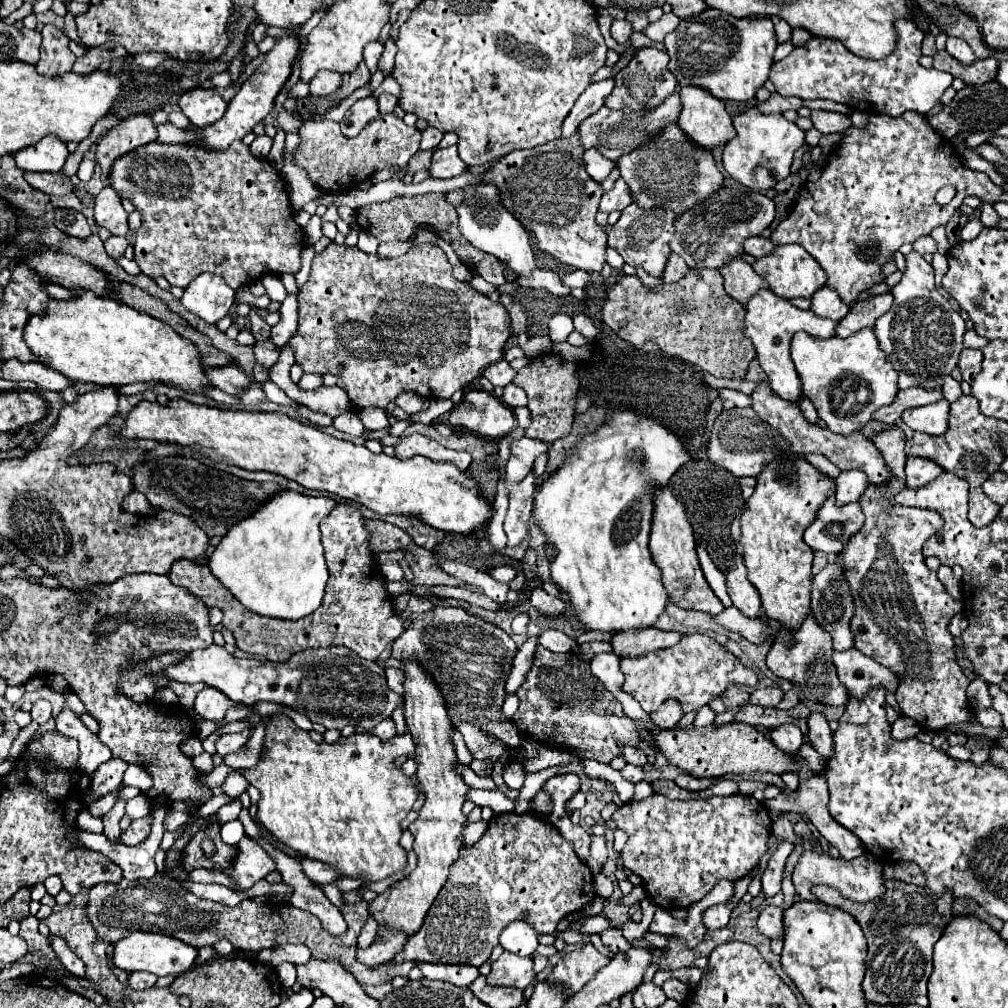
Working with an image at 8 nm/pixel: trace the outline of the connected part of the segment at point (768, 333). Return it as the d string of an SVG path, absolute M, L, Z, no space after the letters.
M759 291L757 295L753 295L753 299L749 299L747 307L745 307L747 315L745 315L745 335L753 341L755 349L757 349L757 357L759 363L763 367L763 371L769 377L769 385L771 389L787 401L799 403L803 401L803 391L801 391L801 379L793 367L793 359L791 359L791 339L797 331L805 331L813 337L819 339L829 339L835 335L837 329L837 321L831 319L821 319L817 315L813 315L811 311L801 311L797 307L793 307L787 299L777 297L773 291Z

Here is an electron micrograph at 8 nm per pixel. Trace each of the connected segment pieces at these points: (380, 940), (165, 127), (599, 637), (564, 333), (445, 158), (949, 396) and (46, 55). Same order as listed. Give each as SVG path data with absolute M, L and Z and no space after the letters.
M379 927L377 939L373 941L373 945L369 949L357 949L357 959L359 959L359 963L363 963L367 967L377 967L377 965L383 965L385 961L393 959L393 955L399 953L405 943L407 943L407 939L403 933L387 929L387 927Z
M166 123L157 126L158 138L160 143L178 144L178 143L197 143L197 135L195 133L189 133L180 128L177 128L171 123Z
M584 631L576 638L576 641L578 645L587 643L587 642L593 642L593 641L609 642L611 640L611 637L613 637L613 635L614 633L609 633L609 632L602 633L599 631Z
M555 315L549 321L549 337L551 341L565 341L569 333L575 329L571 315Z
M449 147L449 149L435 149L433 151L433 161L431 161L431 177L437 179L451 179L461 175L463 171L467 171L467 165L461 161L461 157L457 155L457 147Z
M947 375L943 378L943 394L944 398L952 403L962 395L960 383L956 381L951 375Z
M51 23L45 25L41 33L43 33L43 43L41 43L41 59L37 63L37 71L41 71L41 75L47 77L57 77L71 71L77 59L69 49L71 39Z

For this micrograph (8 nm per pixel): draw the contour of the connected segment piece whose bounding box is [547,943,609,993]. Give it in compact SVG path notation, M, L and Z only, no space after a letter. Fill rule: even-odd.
M587 943L567 953L549 973L547 981L563 983L567 989L571 989L571 993L577 993L605 965L609 965L609 957L605 957L591 943Z

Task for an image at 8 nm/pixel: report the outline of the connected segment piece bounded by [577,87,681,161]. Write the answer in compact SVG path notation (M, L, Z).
M679 87L673 95L669 95L663 105L659 105L655 111L649 111L645 115L641 113L631 113L625 115L623 111L611 111L607 107L601 107L597 113L593 113L591 117L587 117L581 125L579 125L579 137L581 137L581 145L585 149L599 149L607 159L617 161L619 155L633 151L635 147L639 147L641 143L645 143L645 139L651 139L653 135L657 135L657 129L669 125L671 121L677 121L681 113L681 101L679 101Z

